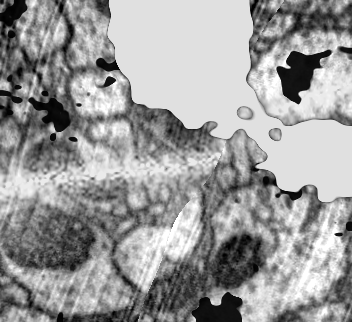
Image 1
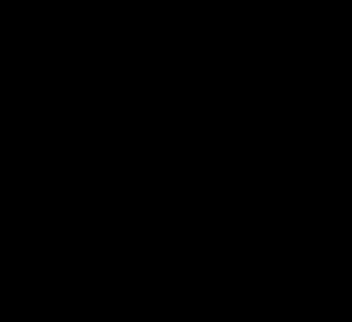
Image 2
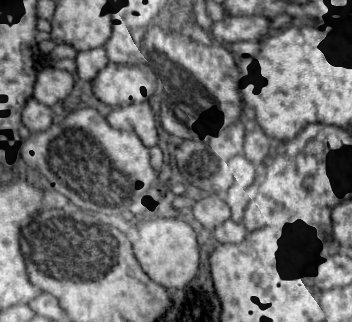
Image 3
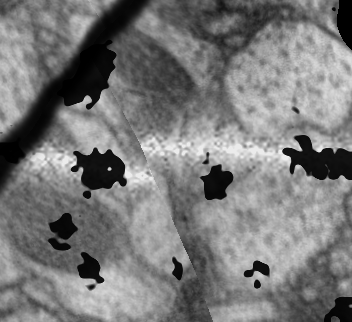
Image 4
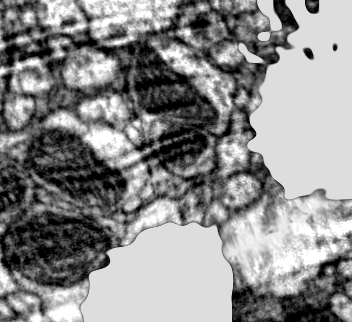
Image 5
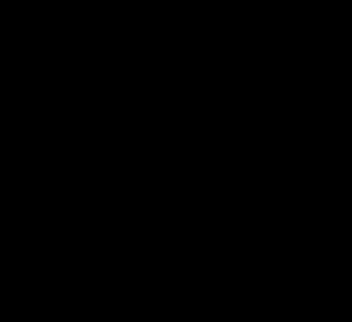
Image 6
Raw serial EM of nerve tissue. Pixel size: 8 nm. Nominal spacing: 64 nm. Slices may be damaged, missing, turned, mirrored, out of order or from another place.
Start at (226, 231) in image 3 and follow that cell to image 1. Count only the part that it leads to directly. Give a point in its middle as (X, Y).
(225, 177)

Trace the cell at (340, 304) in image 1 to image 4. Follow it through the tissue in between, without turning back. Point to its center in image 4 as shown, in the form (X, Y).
(220, 321)

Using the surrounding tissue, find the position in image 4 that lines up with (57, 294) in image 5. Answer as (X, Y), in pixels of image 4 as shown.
(77, 283)

